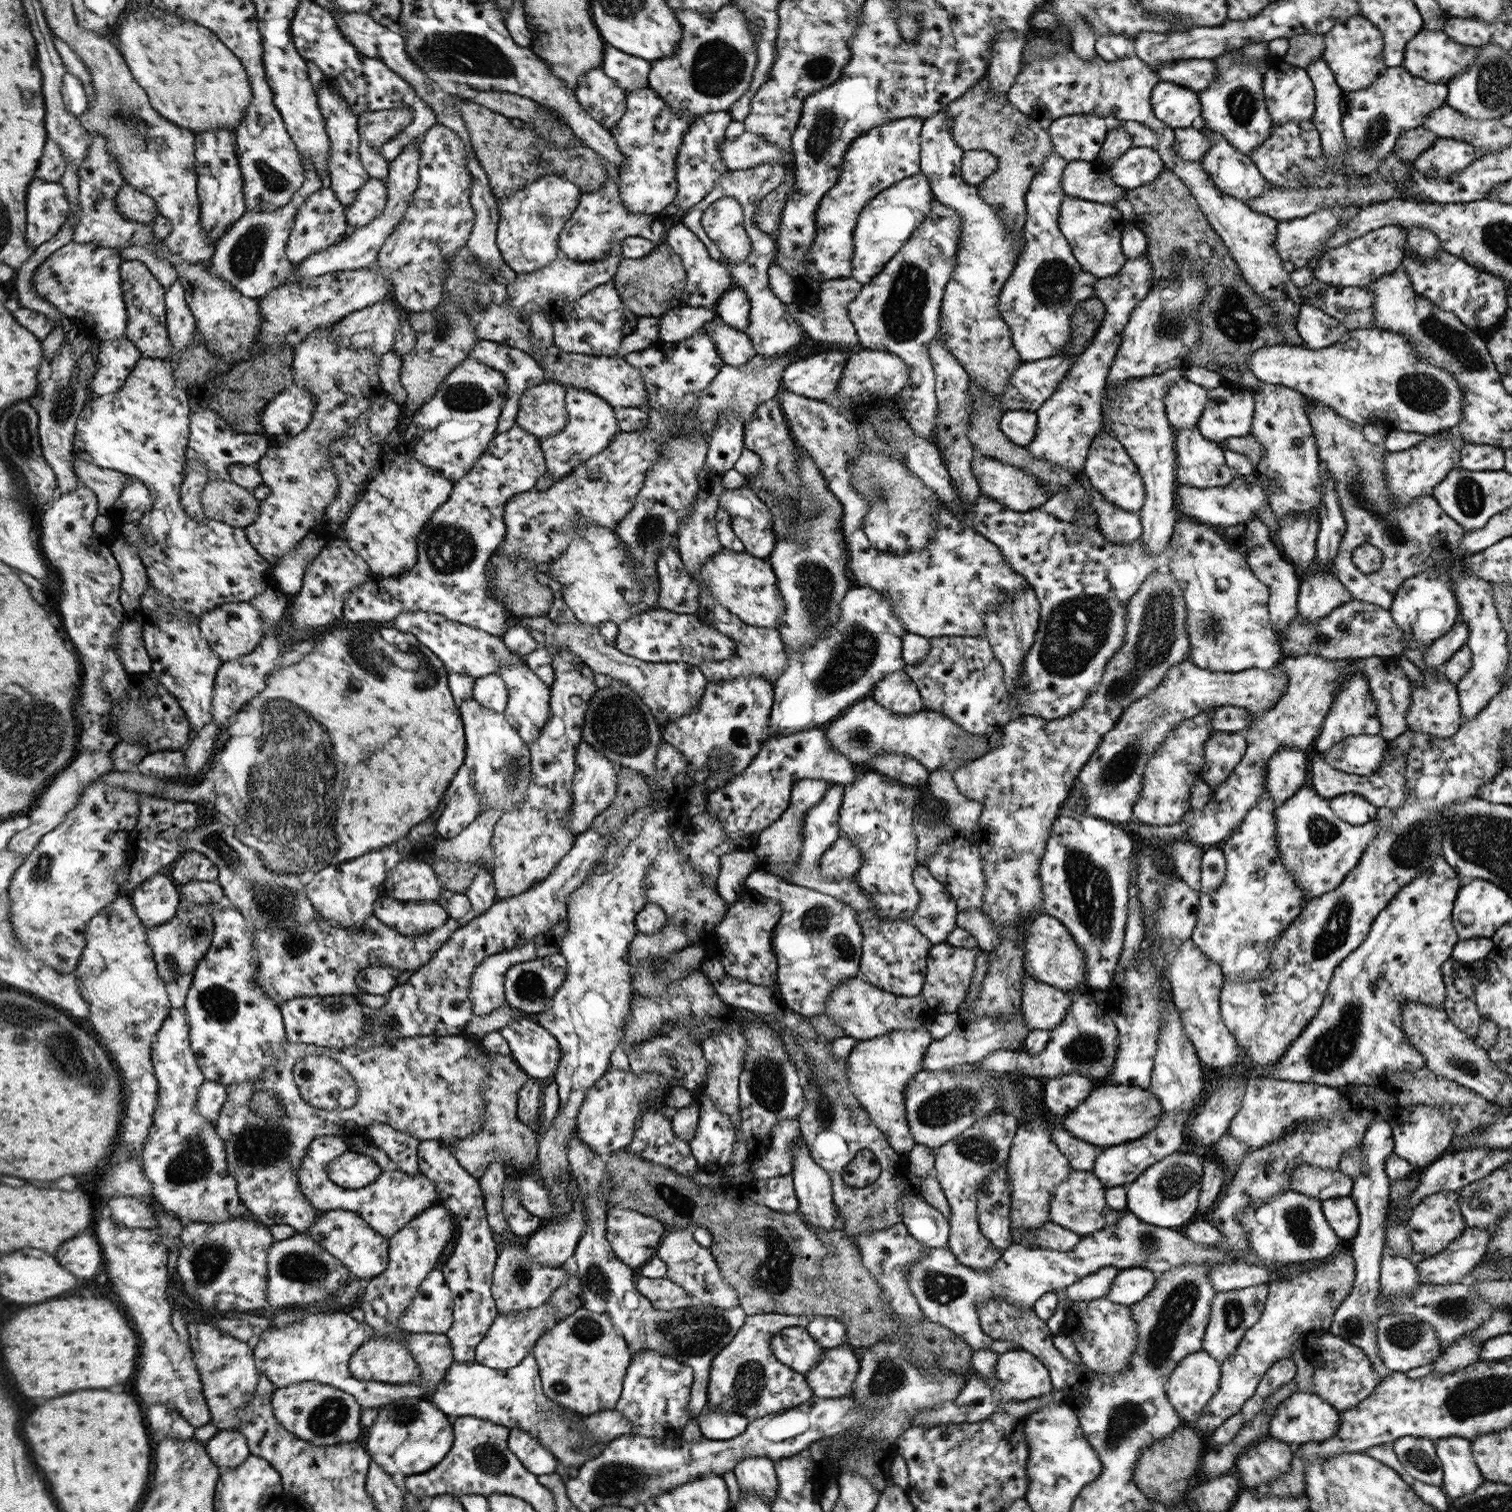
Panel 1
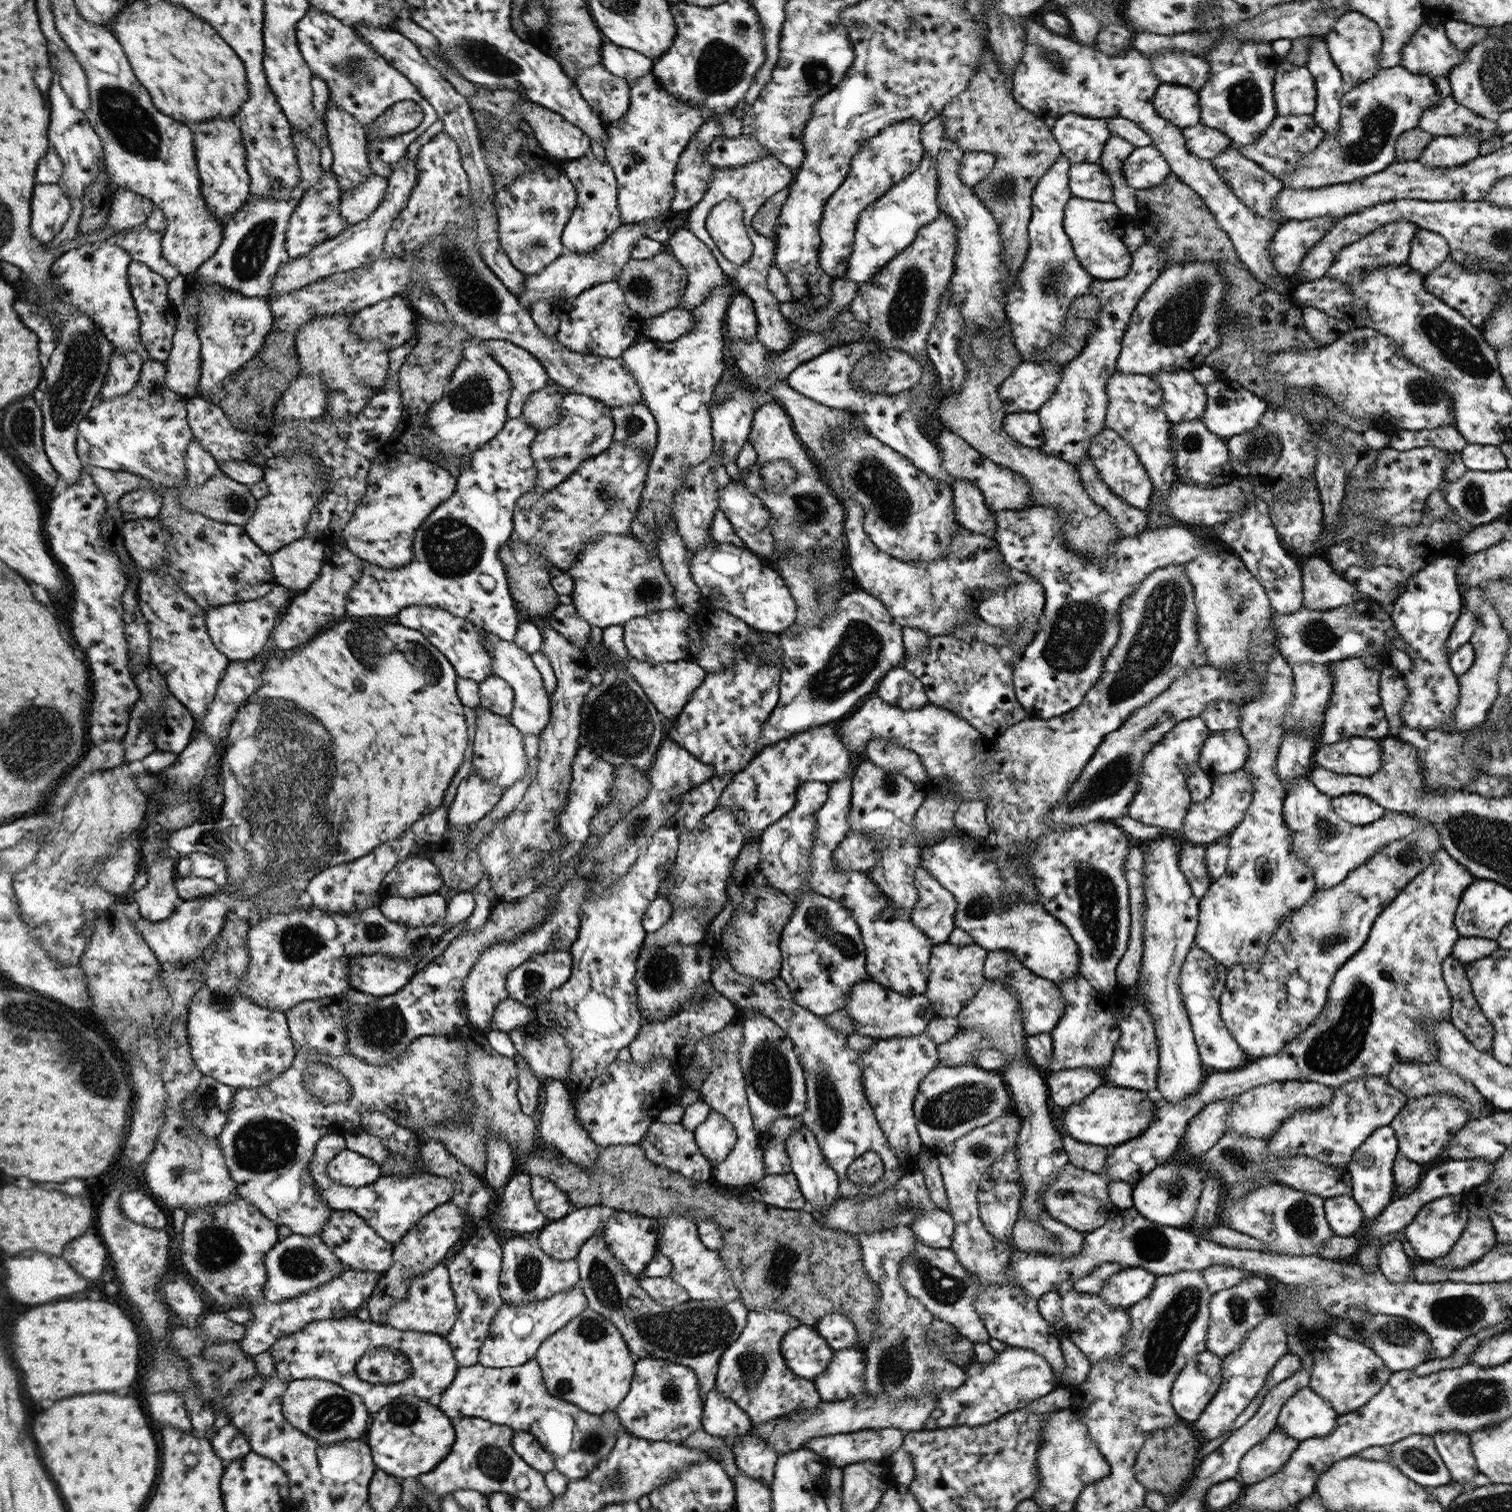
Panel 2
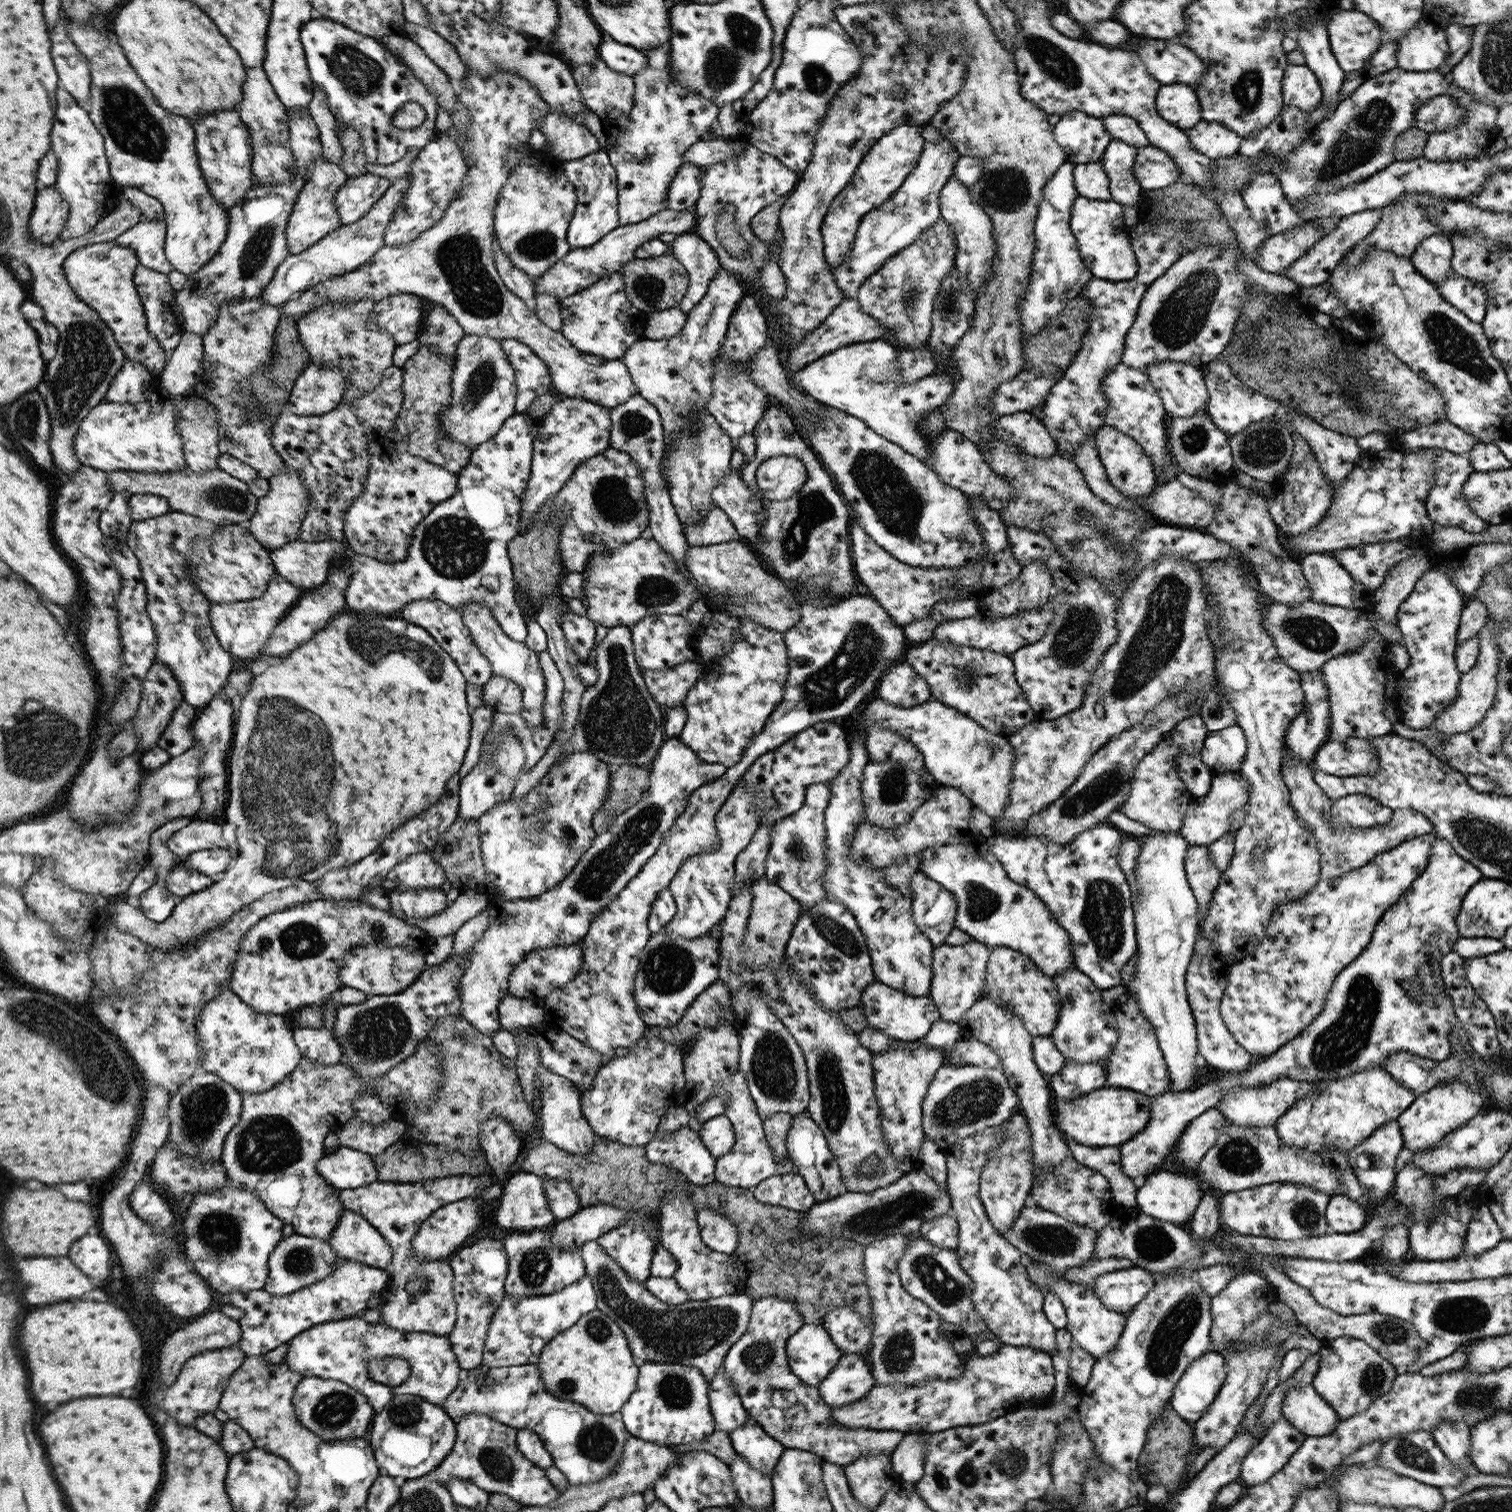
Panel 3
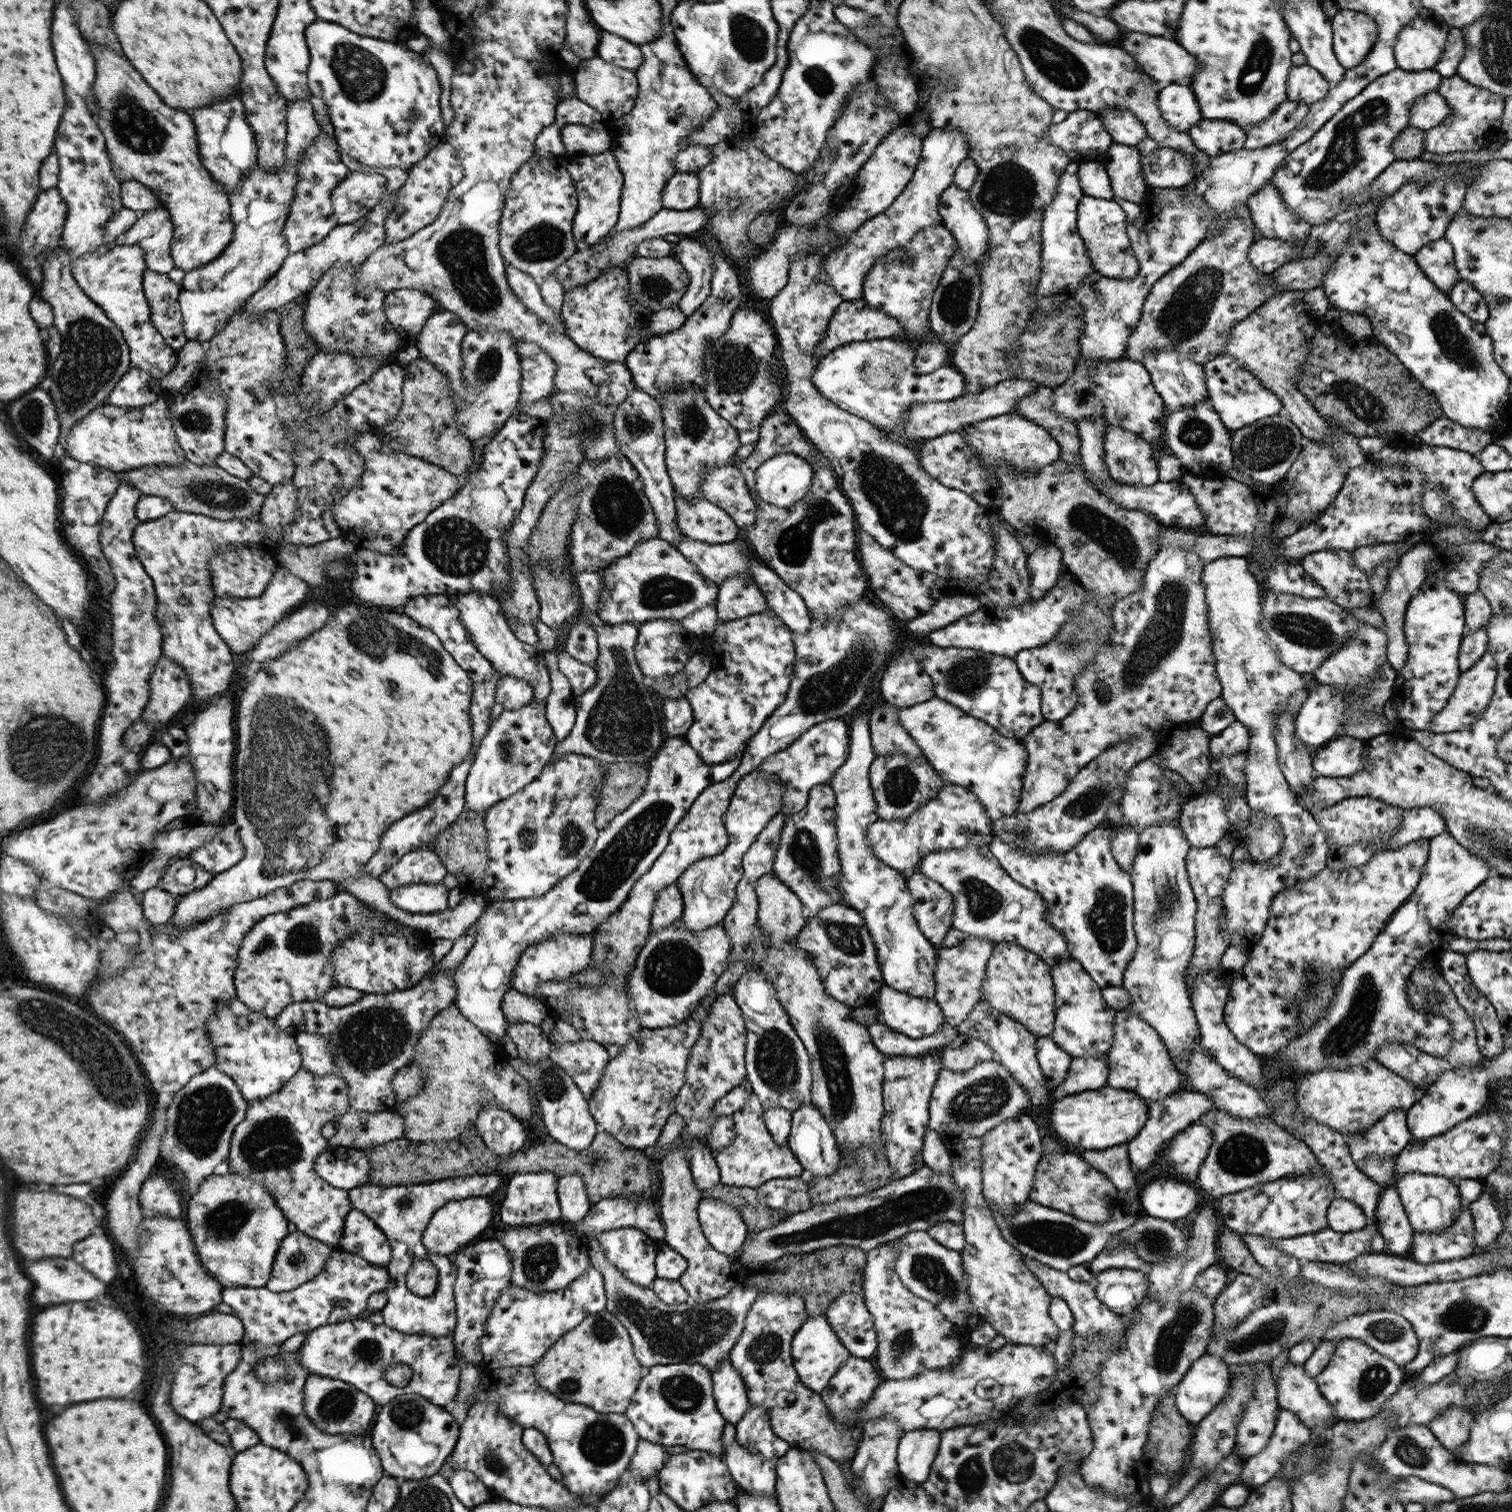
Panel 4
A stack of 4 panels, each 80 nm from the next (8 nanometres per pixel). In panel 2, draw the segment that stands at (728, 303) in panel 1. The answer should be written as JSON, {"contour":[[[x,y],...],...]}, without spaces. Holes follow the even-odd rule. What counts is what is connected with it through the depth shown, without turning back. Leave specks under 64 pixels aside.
{"contour":[[[747,294],[731,296],[726,316],[726,330],[731,339],[758,341],[758,315],[755,304]]]}

